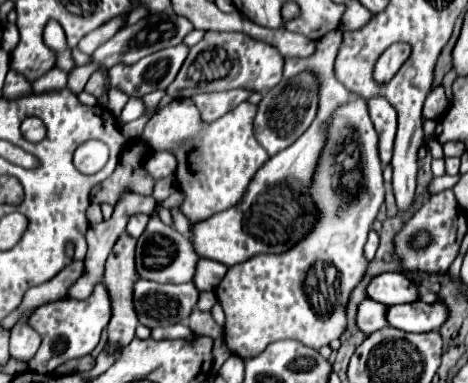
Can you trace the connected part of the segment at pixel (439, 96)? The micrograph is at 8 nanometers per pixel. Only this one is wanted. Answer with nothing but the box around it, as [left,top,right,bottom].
[424,86,448,118]

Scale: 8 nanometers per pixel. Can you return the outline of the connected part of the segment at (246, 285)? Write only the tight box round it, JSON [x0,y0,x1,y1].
[216,98,384,358]

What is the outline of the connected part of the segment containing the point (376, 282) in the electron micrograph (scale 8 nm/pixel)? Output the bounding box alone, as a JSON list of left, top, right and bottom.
[368,274,418,306]

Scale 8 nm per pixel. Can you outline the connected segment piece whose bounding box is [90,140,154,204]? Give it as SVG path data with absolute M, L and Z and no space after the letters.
M130 142L120 158L120 164L116 168L116 172L102 184L94 186L92 190L92 202L110 202L116 204L118 196L124 190L134 190L138 194L150 194L154 180L146 176L144 168L142 168L142 160L148 152L148 146L144 142Z

